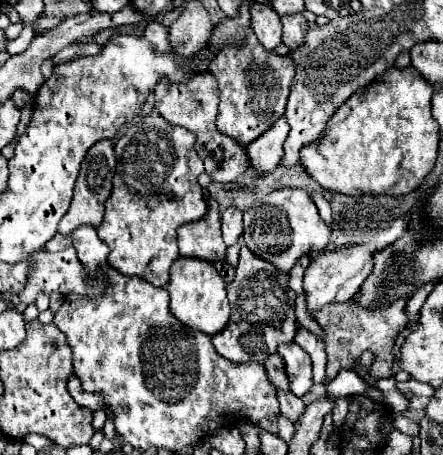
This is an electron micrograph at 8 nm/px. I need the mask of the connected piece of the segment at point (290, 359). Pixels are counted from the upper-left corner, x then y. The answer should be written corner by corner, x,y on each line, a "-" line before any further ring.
296,343
280,345
278,353
284,357
284,361
288,365
288,377
292,379
294,395
304,397
312,389
312,385
314,385
310,355

